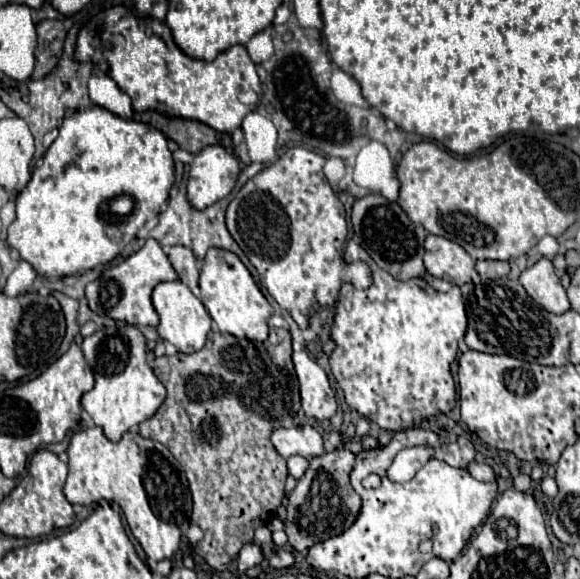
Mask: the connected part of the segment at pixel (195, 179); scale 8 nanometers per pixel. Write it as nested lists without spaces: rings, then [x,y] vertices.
[[[221,144],[205,146],[195,156],[189,168],[189,180],[187,180],[189,202],[197,210],[215,204],[233,190],[239,172],[241,166],[237,154],[233,154]]]

